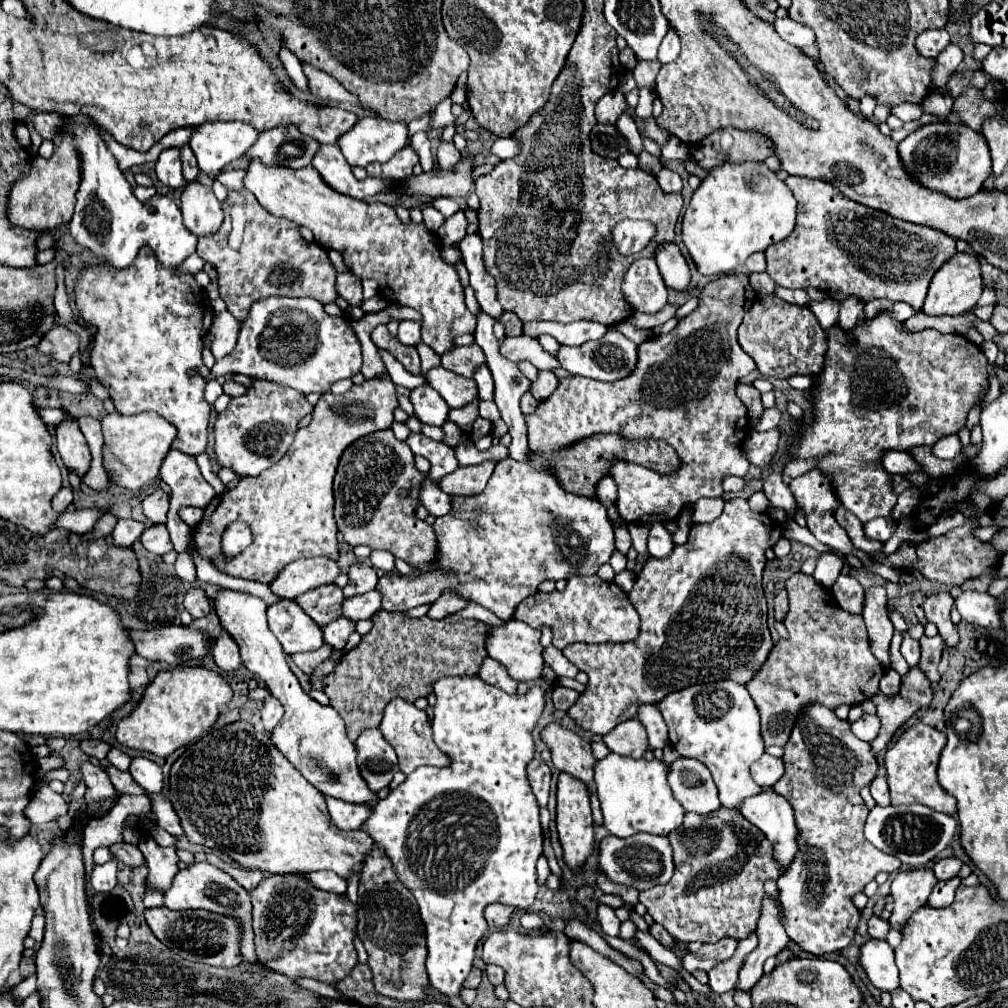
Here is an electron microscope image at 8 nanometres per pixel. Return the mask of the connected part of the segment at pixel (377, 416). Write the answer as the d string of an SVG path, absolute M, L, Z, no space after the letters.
M390 379L364 381L364 385L354 385L352 391L348 391L346 395L324 393L312 411L310 425L296 431L294 443L290 445L288 453L274 467L270 467L268 471L264 471L258 477L240 479L240 483L234 489L224 491L222 495L216 495L212 499L212 503L204 509L202 521L194 527L192 549L202 559L206 559L214 565L214 541L222 541L222 531L226 531L226 527L230 523L244 521L246 525L250 525L254 541L242 553L238 553L234 557L224 557L216 563L216 567L226 575L242 577L242 579L254 579L260 583L270 583L270 579L274 579L274 575L278 575L278 571L282 571L282 567L286 567L288 563L292 563L296 559L316 557L316 555L338 557L338 529L334 515L332 515L332 509L334 509L332 479L336 473L338 459L340 459L342 451L350 443L354 443L358 437L364 437L364 435L374 433L378 429L388 429L394 421L392 411L396 405L398 405L396 391L394 391L394 383Z

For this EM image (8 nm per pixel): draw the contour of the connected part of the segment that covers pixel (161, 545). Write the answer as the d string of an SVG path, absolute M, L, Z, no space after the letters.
M148 525L142 531L140 541L142 541L144 549L148 549L150 553L156 553L156 555L164 555L164 553L172 551L172 541L170 541L170 533L168 533L166 525Z

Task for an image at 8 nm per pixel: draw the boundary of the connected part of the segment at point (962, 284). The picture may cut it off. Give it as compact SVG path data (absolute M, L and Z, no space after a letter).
M956 253L934 273L934 279L928 287L928 295L926 295L922 309L928 315L964 315L964 313L970 313L982 295L982 287L984 285L982 285L978 255L976 253Z

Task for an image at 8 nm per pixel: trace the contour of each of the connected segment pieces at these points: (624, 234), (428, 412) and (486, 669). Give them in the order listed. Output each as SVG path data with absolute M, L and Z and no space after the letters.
M620 221L614 229L614 243L618 247L646 247L654 237L654 227L646 221Z
M420 385L420 387L412 389L410 401L414 405L416 417L422 423L436 425L436 427L442 427L446 423L446 415L450 411L450 407L446 407L446 401L432 387Z
M486 657L486 659L482 661L480 677L482 677L486 683L490 683L490 685L506 691L506 693L516 693L516 681L514 681L514 679L506 673L506 669L504 669L496 659L492 659L492 657Z

